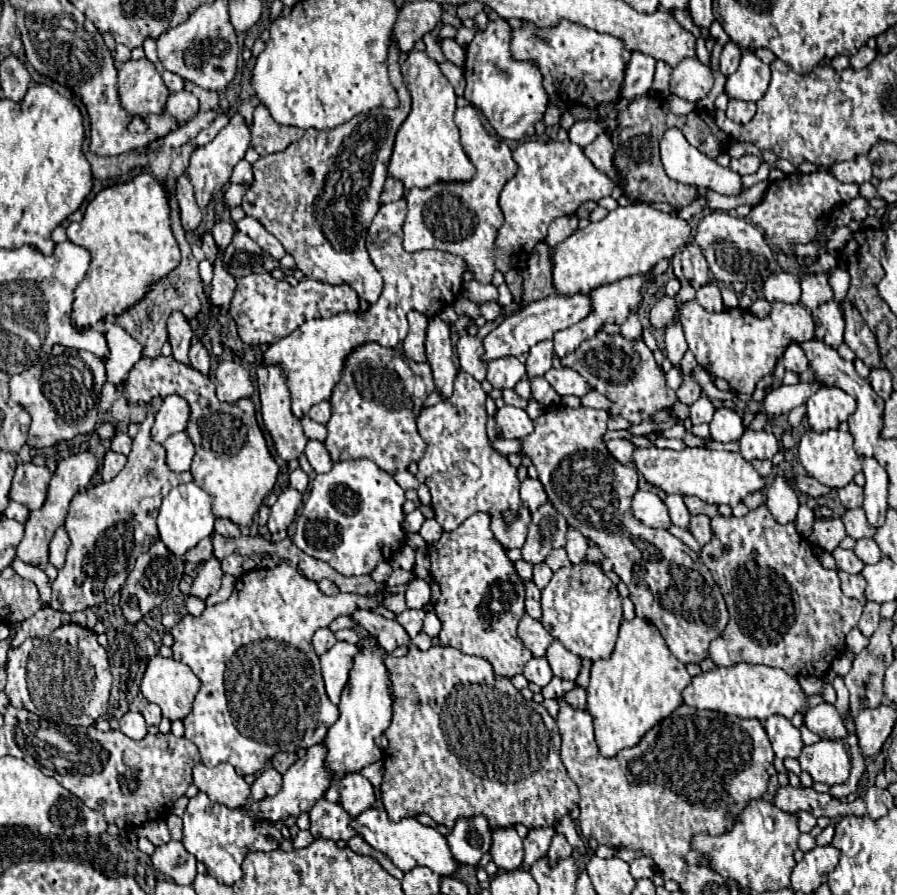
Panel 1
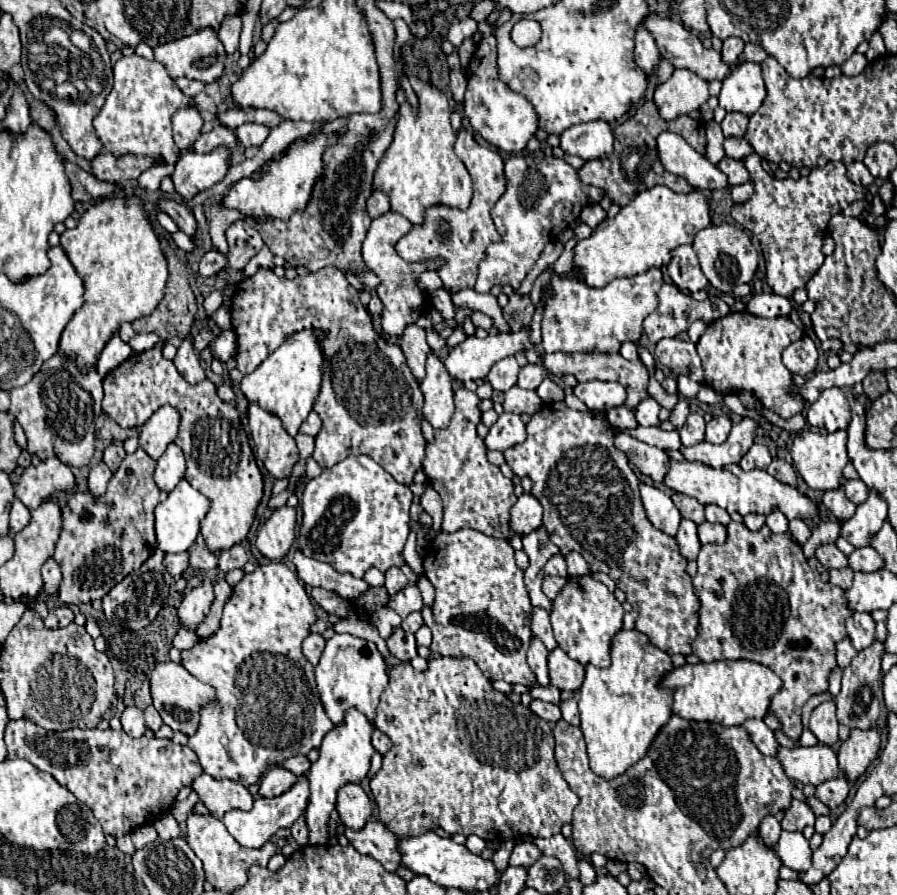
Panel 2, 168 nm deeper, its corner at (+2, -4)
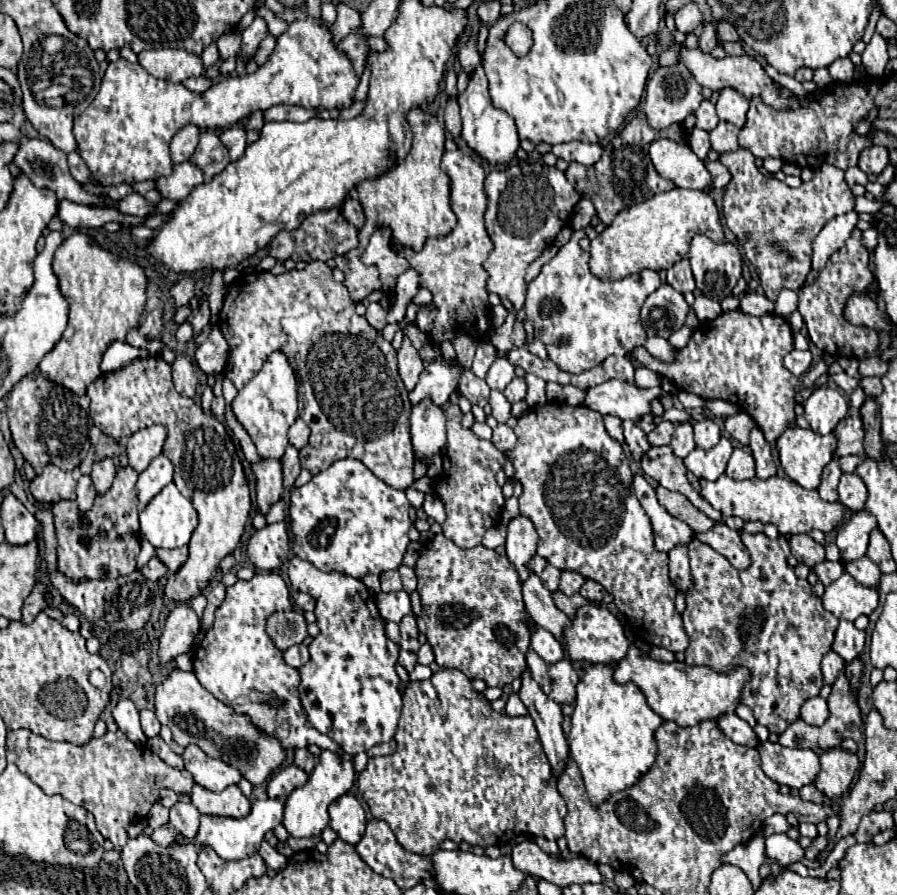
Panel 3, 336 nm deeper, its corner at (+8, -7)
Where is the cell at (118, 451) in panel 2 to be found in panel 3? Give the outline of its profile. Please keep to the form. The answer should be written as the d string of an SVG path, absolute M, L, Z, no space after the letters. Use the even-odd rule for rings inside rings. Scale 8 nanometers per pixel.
M107 457L107 459L99 459L95 465L93 465L93 471L91 471L91 481L95 485L95 491L97 495L103 495L109 491L113 479L115 479L115 473L117 473L117 467L115 463Z

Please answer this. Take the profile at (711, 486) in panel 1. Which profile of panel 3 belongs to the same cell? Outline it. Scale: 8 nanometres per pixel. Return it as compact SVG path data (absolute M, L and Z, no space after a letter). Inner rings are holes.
M721 475L713 483L703 483L701 479L701 497L707 499L717 511L723 513L723 517L737 515L743 521L761 521L761 523L773 523L781 535L787 533L809 533L811 529L819 529L823 533L833 531L845 521L847 507L841 501L823 501L815 489L807 491L799 487L795 481L787 477L769 477L769 479L747 479L747 481L735 481L727 475Z

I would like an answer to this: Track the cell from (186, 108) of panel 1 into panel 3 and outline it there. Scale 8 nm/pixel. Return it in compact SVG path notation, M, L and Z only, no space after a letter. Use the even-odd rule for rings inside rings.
M187 125L183 127L171 141L171 159L173 163L185 163L191 159L195 147L197 147L197 141L199 141L199 127L195 125Z

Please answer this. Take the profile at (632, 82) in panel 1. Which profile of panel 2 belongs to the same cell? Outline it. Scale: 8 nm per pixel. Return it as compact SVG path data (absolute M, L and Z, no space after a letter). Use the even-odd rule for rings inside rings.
M641 26L635 32L635 64L645 72L645 76L649 78L653 68L659 64L661 56L657 52L655 40L649 36L649 32L645 32Z

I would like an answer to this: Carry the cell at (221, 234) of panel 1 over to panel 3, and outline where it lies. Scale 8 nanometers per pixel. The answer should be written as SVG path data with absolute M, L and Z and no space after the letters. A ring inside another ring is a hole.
M185 277L181 281L177 281L171 289L169 289L169 295L173 297L175 301L175 307L181 307L181 305L187 305L191 299L193 299L193 285L195 281Z

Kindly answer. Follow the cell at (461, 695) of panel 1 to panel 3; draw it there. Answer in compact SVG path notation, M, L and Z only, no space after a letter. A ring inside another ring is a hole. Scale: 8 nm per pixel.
M441 669L437 673L433 673L431 679L427 681L411 681L405 691L403 691L403 711L401 711L401 719L399 719L399 731L395 733L395 741L397 741L397 751L393 755L387 757L371 757L367 767L359 773L357 777L357 787L359 793L363 795L363 799L369 805L369 811L375 819L383 819L389 823L391 831L395 833L397 841L411 853L419 853L419 855L433 855L435 851L439 851L439 843L445 839L451 839L455 843L469 843L469 845L479 845L479 847L489 847L489 845L507 845L511 843L511 839L515 839L517 835L539 835L545 839L559 839L565 833L563 827L563 819L567 813L565 801L557 791L557 781L551 779L551 765L547 763L545 751L541 747L535 723L529 715L523 717L509 717L505 713L495 713L489 705L489 701L485 697L481 697L477 691L471 689L471 681L455 669Z

